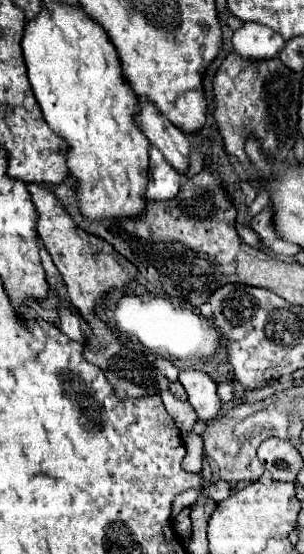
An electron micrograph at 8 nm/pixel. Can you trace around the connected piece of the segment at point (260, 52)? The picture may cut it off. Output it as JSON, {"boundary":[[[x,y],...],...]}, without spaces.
{"boundary":[[[245,23],[233,35],[235,53],[247,61],[267,61],[279,57],[279,51],[285,47],[285,39],[277,37],[267,25]]]}

